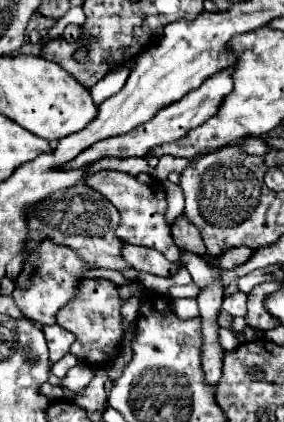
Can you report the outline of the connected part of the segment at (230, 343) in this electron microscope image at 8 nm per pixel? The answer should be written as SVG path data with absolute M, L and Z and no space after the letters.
M220 328L220 344L222 344L222 348L224 348L226 352L230 352L230 350L234 350L234 348L240 344L240 340L234 336L232 330Z

